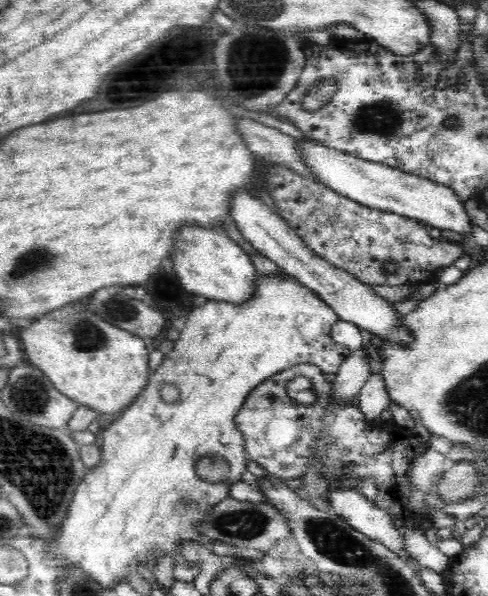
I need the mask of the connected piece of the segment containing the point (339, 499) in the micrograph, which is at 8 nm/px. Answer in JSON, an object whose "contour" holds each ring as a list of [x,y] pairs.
{"contour":[[[347,489],[332,490],[327,501],[338,516],[345,518],[348,526],[376,542],[381,542],[400,558],[410,562],[410,557],[403,550],[401,536],[393,528],[387,512],[374,507],[369,503],[369,500],[365,499],[365,496]]]}

